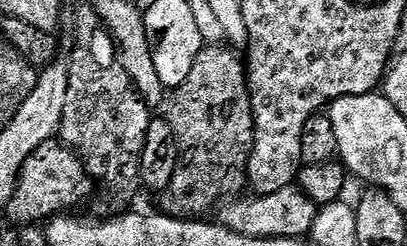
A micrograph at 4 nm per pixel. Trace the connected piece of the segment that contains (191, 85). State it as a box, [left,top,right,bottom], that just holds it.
[160,46,253,220]

